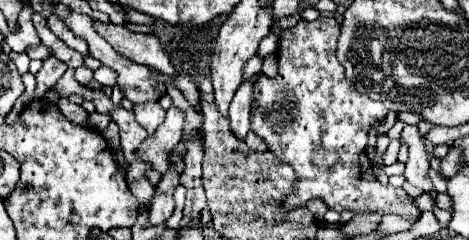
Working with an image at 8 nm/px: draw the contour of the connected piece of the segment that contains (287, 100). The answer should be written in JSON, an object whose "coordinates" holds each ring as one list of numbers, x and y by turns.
{"coordinates":[[320,16,314,22,300,20,298,26,286,30,278,42,278,78,260,76,254,90,254,106,252,106,252,130,270,144,270,152,274,152,282,162,288,162,298,180,294,186,294,194,284,202,286,210,296,208,302,202,308,202,312,196,322,196,326,206,344,212,356,210,358,214,380,212,380,214,402,214,408,218,418,218,420,212,414,206,412,198,394,186,382,186,372,172,370,158,366,156,368,144,368,128,372,122,382,118,382,112,388,112,380,102,372,102,368,96,362,96,352,88,352,84,344,76,344,68,336,58,336,42,340,36,340,24,332,16]]}

